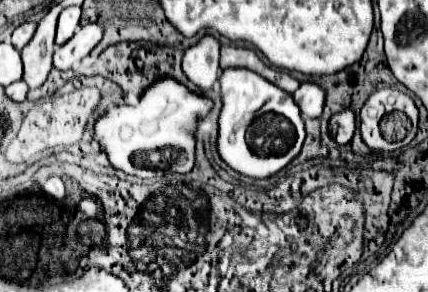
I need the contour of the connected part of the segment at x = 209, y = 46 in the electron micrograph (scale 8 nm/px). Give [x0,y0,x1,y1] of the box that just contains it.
[182,35,220,91]

